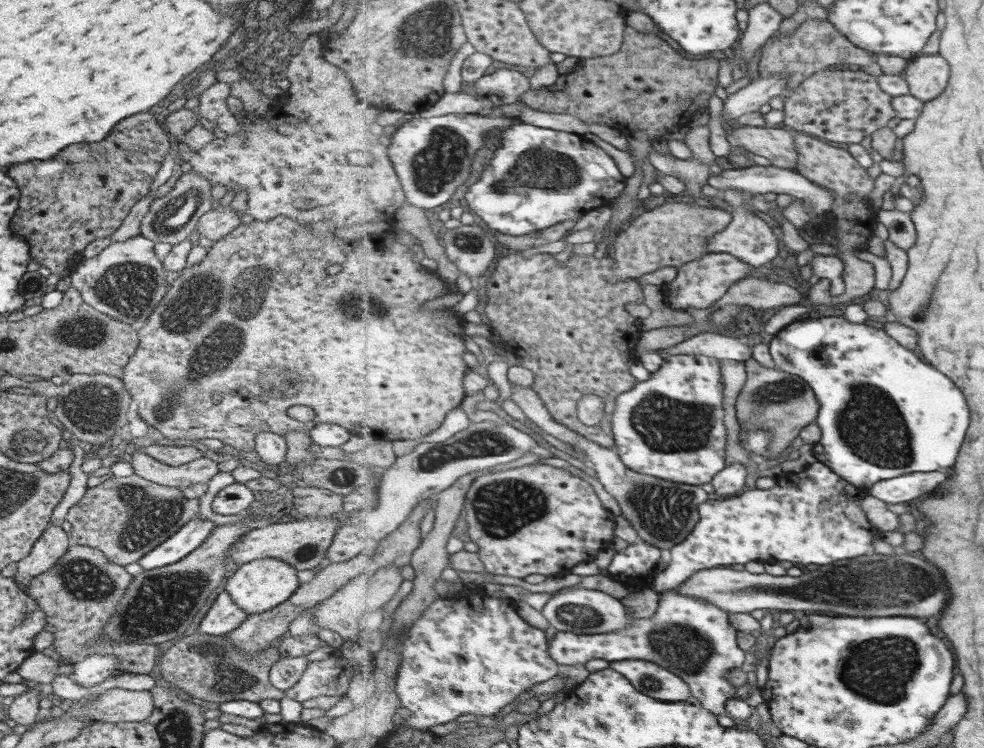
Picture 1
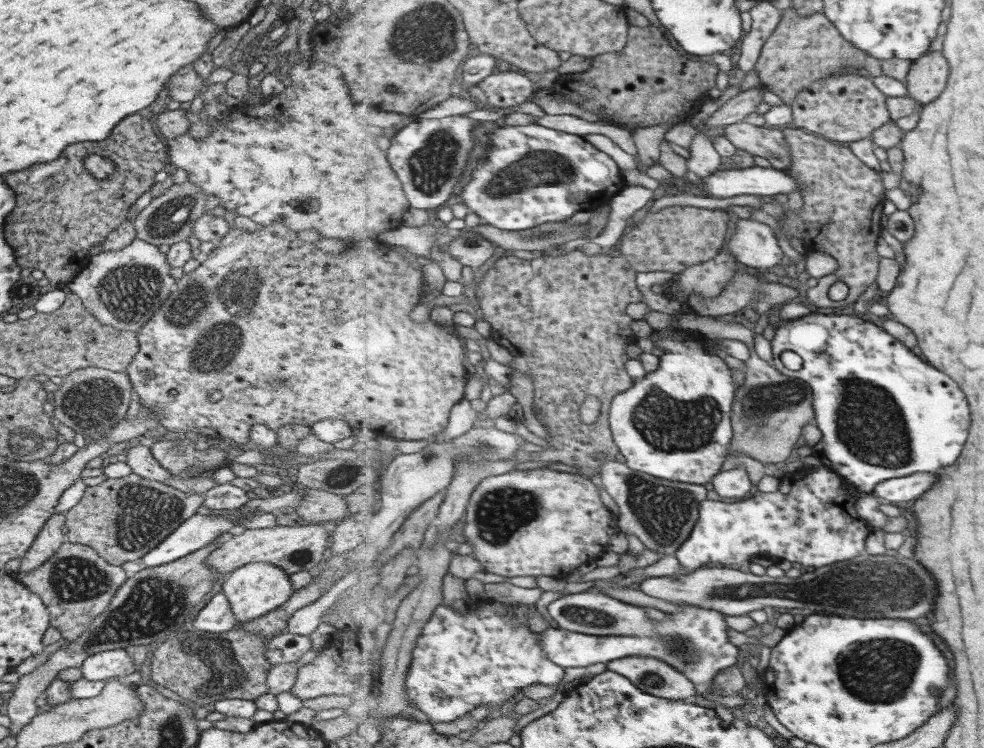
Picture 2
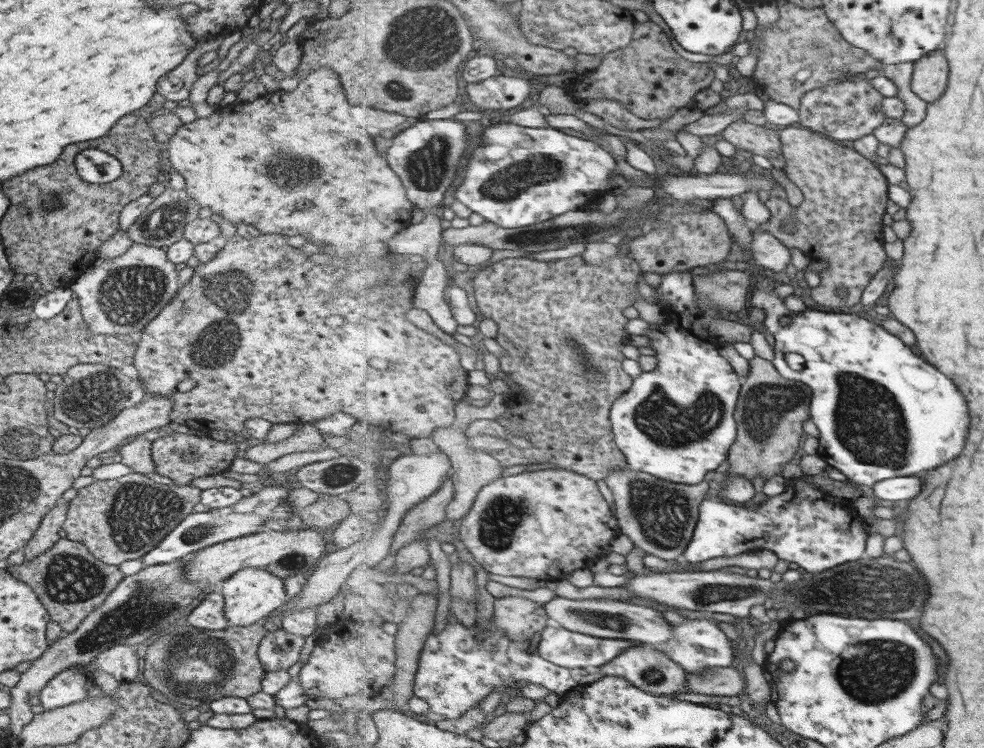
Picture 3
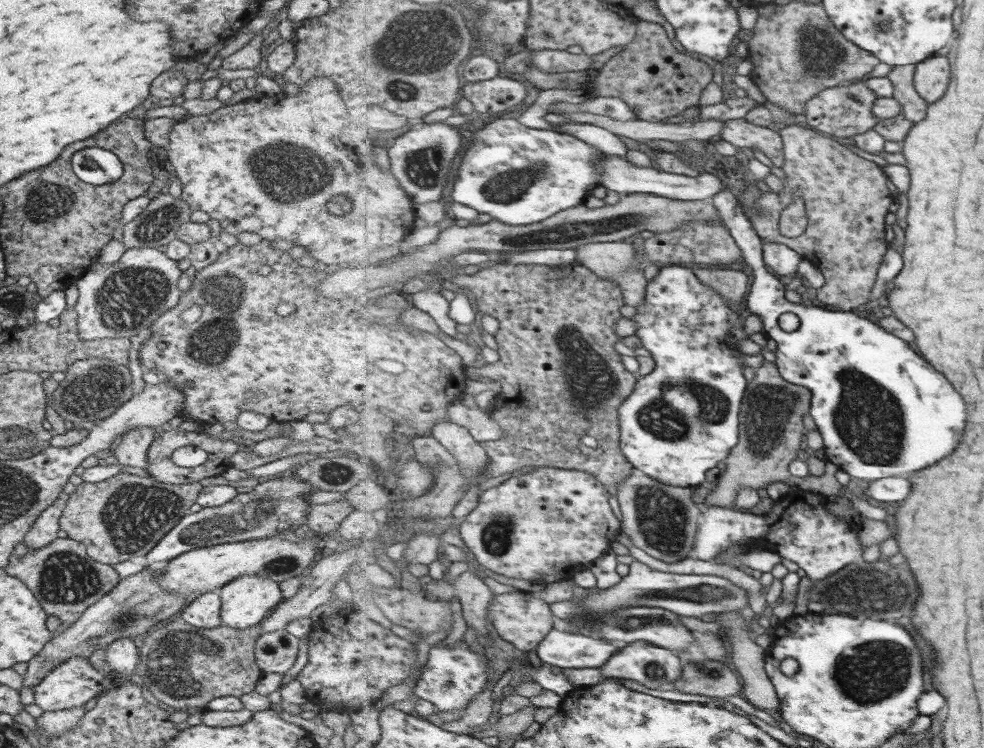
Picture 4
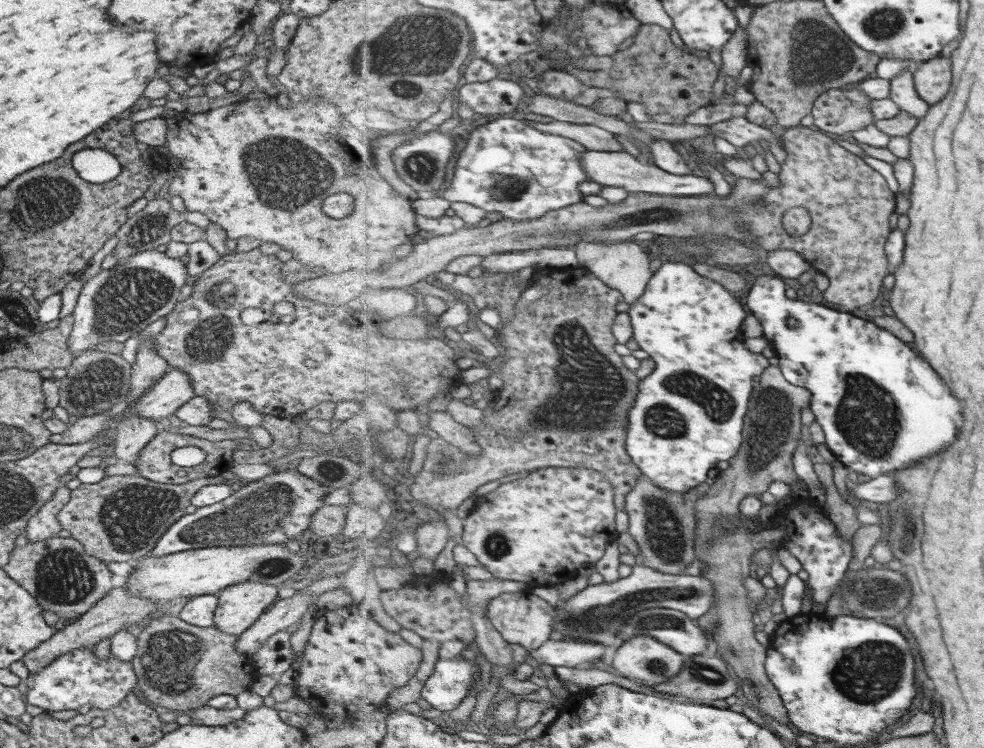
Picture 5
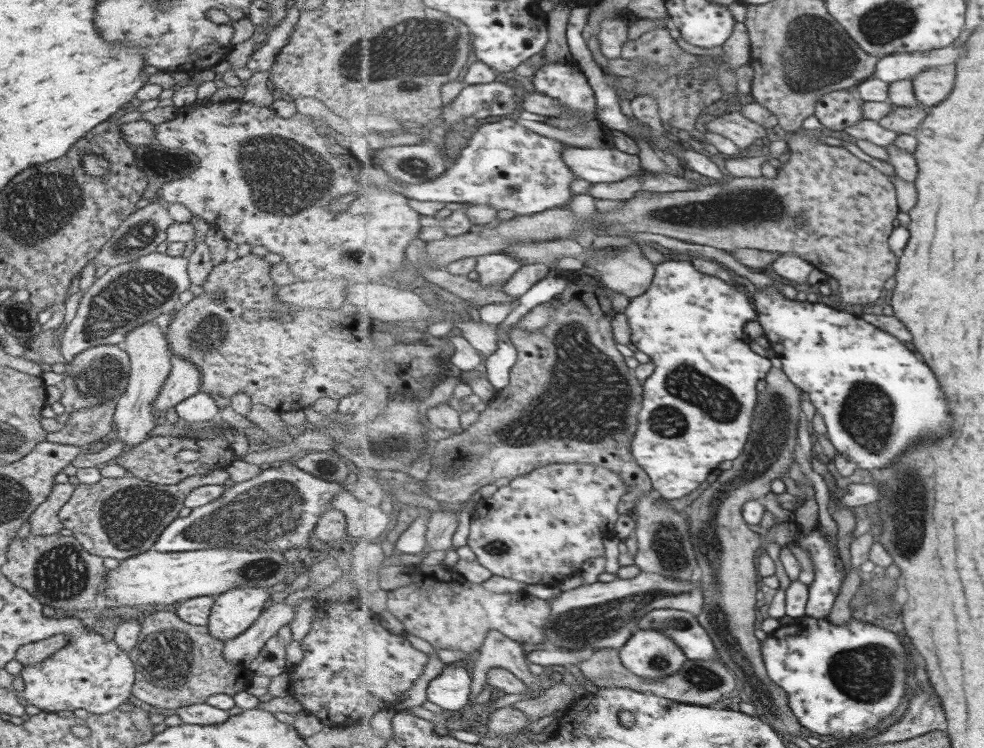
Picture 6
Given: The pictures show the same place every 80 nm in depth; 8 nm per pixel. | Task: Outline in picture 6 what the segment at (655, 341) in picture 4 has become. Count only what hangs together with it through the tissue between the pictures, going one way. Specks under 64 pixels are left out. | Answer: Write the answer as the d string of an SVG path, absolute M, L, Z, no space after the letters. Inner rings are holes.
M670 257L667 258L662 264L657 266L656 279L654 280L653 285L650 287L650 290L646 292L646 294L643 294L643 298L631 299L625 313L630 317L630 322L633 328L633 344L637 345L639 350L648 354L651 357L651 360L654 361L657 366L656 372L647 380L647 383L645 384L645 403L644 408L642 409L642 414L640 414L642 424L640 424L637 432L638 436L636 436L633 442L633 453L637 457L637 461L649 472L649 475L652 477L656 492L663 496L663 498L668 498L669 500L672 500L673 498L684 498L684 496L692 494L694 490L698 490L698 488L700 488L700 484L702 484L702 482L706 482L710 474L713 472L719 472L720 464L722 464L722 462L728 462L728 460L738 460L738 458L744 454L744 451L746 450L746 444L749 443L748 440L750 440L750 434L752 434L753 428L752 424L754 424L754 414L757 412L756 408L760 406L760 404L758 404L758 402L760 402L758 382L760 382L760 380L764 380L764 378L769 375L769 372L772 370L772 368L774 368L774 364L772 364L772 360L770 359L772 355L769 354L767 356L762 356L762 352L754 352L754 344L750 344L752 338L750 334L746 332L746 325L753 320L760 320L761 316L758 312L757 305L755 302L752 302L752 298L750 298L750 296L743 291L742 286L728 284L728 282L722 280L721 277L710 276L704 272L701 272L700 269L697 269L697 266L692 262L692 260L678 261ZM708 338L710 338L710 340L708 340ZM714 362L722 364L722 368L710 368L710 364L714 364ZM668 410L676 410L678 414L674 414L674 416L668 416ZM666 434L668 434L668 436L666 436ZM670 434L674 434L674 436L670 436Z

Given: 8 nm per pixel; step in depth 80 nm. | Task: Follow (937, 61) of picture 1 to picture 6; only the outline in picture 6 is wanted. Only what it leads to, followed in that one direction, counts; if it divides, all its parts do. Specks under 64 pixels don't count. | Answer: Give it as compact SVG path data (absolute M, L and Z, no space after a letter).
M957 64L933 66L926 72L920 72L913 81L921 104L931 109L944 103L957 86L957 76Z

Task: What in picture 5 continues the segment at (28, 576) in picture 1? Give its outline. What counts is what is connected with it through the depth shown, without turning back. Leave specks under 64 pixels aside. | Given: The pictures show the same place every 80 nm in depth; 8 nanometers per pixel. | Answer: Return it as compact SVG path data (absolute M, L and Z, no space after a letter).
M64 484L58 487L49 501L46 501L30 518L25 528L31 542L46 540L56 536L61 530L57 514L70 500L71 490Z

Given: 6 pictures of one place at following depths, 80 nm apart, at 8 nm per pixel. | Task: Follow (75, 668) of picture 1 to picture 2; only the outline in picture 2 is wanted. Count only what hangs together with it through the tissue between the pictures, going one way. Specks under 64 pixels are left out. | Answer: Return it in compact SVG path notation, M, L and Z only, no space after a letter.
M126 649L106 650L86 657L78 670L82 674L82 679L88 682L104 681L112 677L128 677L138 671L132 660Z

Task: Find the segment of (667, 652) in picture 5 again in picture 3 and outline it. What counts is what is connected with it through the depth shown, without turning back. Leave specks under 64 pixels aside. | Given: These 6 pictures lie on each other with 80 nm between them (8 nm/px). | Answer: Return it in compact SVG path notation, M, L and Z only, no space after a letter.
M632 647L617 659L597 670L589 671L586 676L578 676L580 686L593 684L606 676L620 676L630 680L638 688L655 695L674 696L689 691L689 673L678 662L674 662L668 653L652 647Z

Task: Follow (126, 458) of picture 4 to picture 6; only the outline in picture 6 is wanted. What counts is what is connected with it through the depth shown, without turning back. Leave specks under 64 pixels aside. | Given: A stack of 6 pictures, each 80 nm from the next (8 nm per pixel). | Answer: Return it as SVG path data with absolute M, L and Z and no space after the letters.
M148 321L141 327L125 334L122 347L129 354L130 371L127 386L124 390L124 397L117 400L117 406L113 416L115 439L124 441L127 451L137 444L144 442L149 432L156 426L156 417L152 410L152 403L156 401L156 396L160 394L162 385L166 382L171 365L171 348L165 329Z

